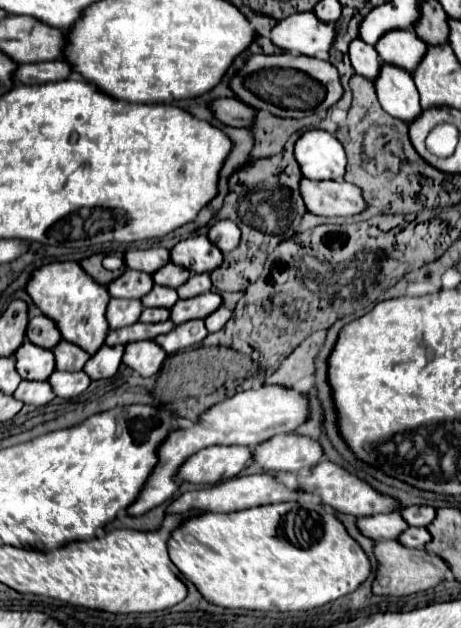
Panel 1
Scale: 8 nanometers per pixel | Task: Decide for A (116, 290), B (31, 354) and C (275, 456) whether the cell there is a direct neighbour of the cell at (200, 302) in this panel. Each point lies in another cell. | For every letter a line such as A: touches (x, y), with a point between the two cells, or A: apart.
A: apart
B: apart
C: apart

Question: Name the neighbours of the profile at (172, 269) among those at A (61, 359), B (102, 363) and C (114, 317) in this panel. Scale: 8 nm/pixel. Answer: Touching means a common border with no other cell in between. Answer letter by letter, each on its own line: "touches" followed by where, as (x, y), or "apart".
A: apart
B: apart
C: apart

